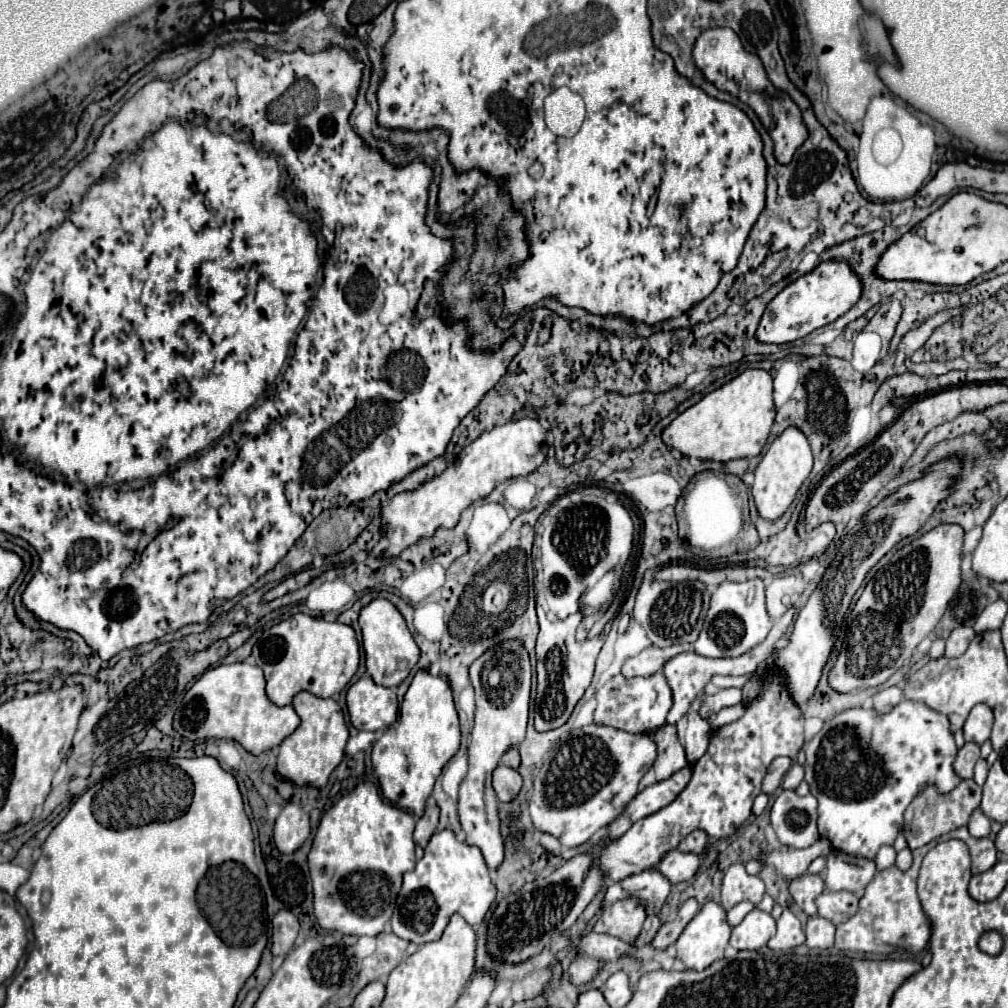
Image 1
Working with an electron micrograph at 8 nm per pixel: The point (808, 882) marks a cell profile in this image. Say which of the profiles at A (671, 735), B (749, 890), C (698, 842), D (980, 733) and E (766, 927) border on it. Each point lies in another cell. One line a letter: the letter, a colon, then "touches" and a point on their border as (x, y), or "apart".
A: apart
B: apart
C: apart
D: apart
E: apart

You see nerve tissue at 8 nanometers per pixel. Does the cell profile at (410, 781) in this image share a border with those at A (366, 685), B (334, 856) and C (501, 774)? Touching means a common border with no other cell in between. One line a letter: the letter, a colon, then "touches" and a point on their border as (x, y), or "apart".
A: touches (394, 721)
B: touches (396, 805)
C: apart

